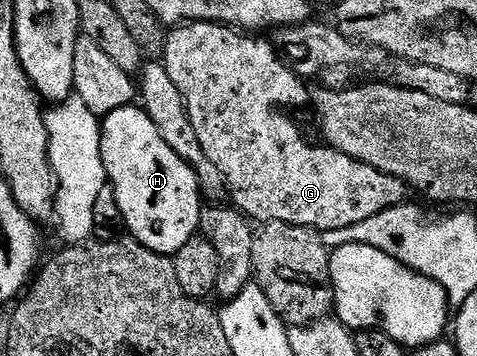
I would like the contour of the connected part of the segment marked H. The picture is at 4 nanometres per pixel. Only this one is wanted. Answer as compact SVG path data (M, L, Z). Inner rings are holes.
M130 104L115 108L115 112L104 115L101 123L101 151L108 185L119 200L119 212L123 212L125 230L138 242L160 254L173 256L192 238L198 237L201 229L200 212L203 195L197 183L197 173L159 136L159 128L151 116L140 105Z

